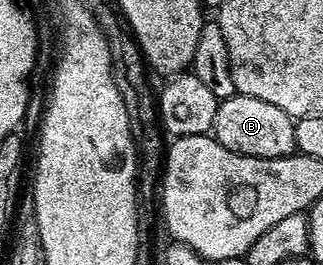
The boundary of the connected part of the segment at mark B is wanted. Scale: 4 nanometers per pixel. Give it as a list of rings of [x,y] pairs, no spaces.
[[[235,94],[219,103],[212,135],[233,152],[243,152],[256,158],[280,158],[295,155],[295,123],[295,117],[284,114],[284,110],[280,110],[280,106],[272,106],[272,102],[260,102],[260,98]]]

